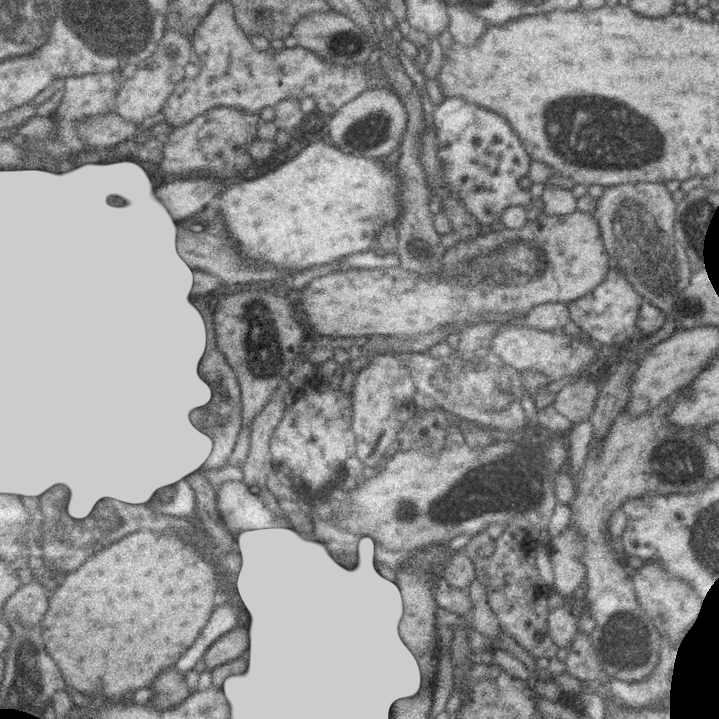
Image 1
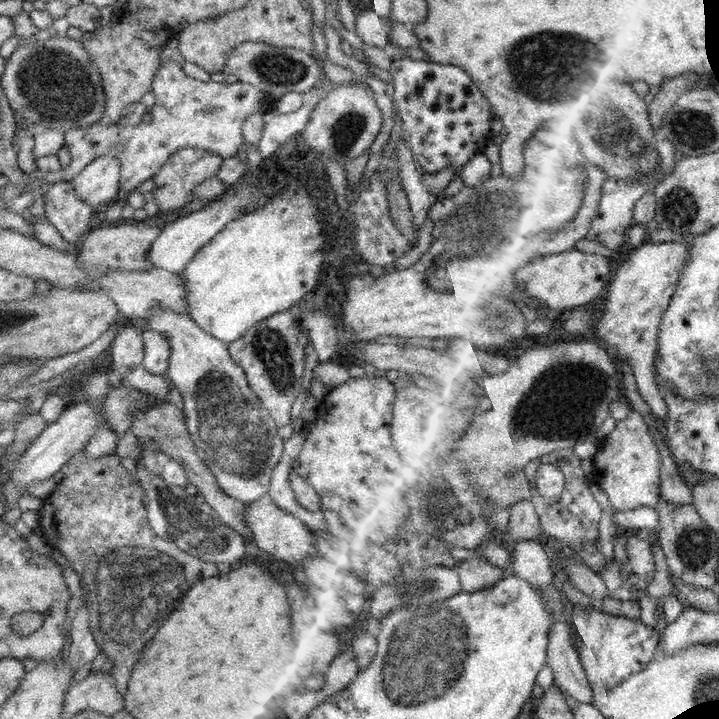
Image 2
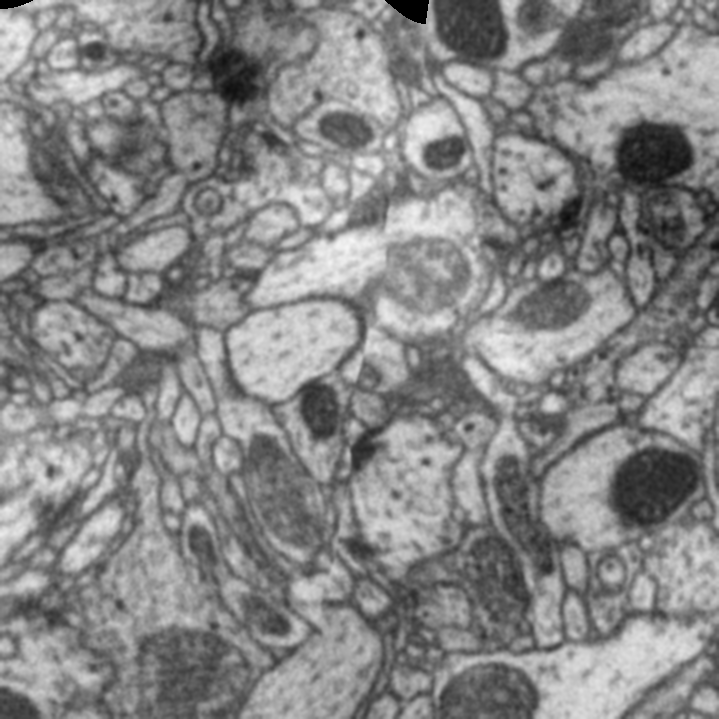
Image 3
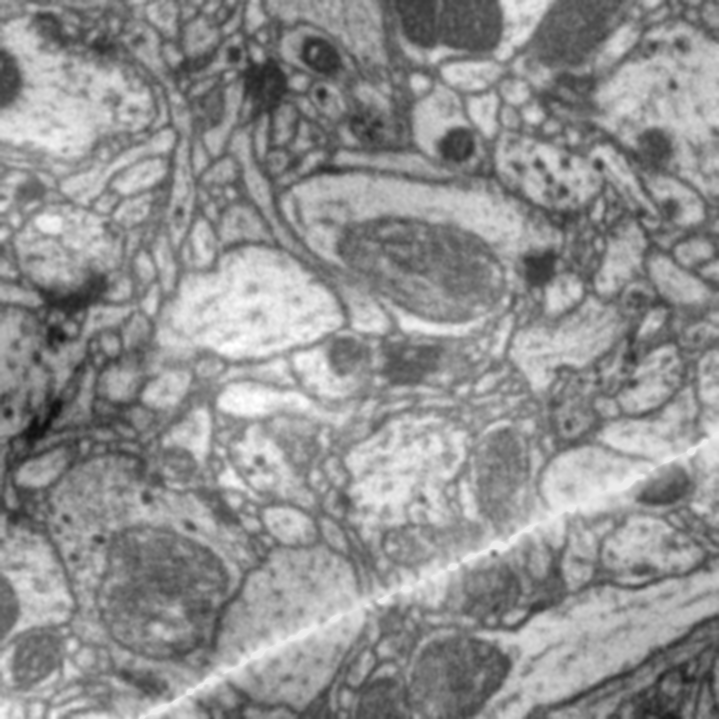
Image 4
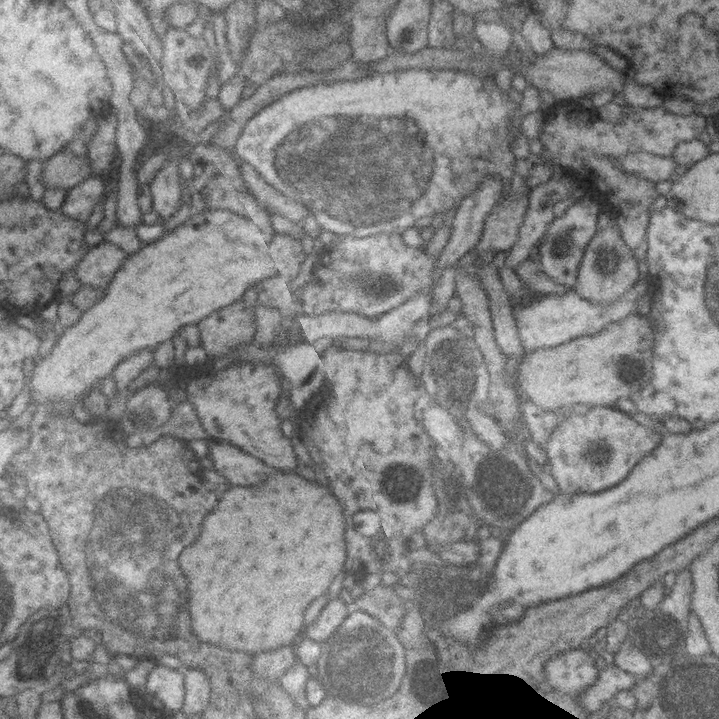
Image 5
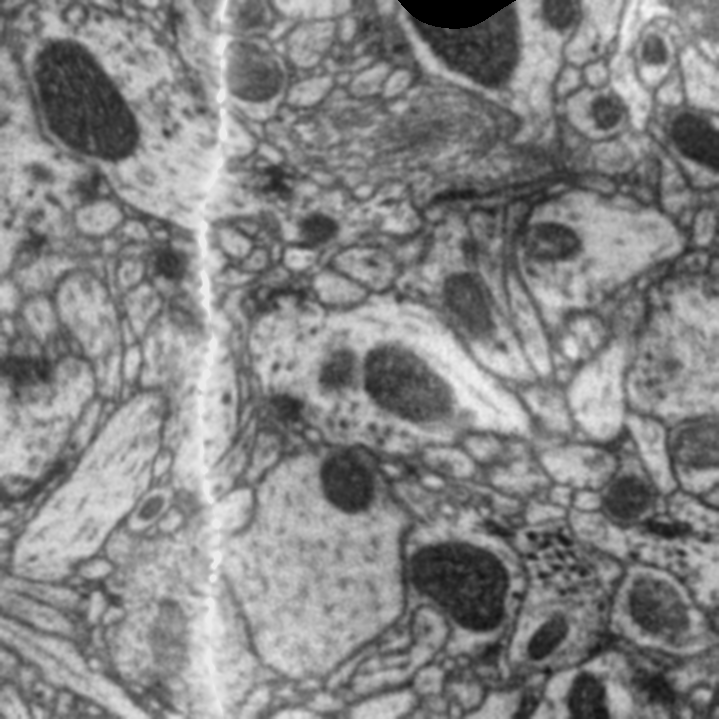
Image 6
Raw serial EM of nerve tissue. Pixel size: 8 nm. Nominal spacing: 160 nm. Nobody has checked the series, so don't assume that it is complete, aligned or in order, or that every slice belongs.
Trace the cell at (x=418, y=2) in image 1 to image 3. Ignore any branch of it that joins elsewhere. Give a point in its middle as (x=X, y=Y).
(x=475, y=80)

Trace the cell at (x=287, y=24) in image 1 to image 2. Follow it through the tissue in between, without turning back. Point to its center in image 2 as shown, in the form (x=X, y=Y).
(x=276, y=14)

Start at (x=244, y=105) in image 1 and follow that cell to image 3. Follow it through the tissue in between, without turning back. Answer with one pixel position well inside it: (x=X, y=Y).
(x=271, y=173)

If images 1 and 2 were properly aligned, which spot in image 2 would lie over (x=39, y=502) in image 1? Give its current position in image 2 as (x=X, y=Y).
(x=91, y=578)

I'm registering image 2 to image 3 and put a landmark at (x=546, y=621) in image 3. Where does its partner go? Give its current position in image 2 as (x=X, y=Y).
(x=496, y=552)

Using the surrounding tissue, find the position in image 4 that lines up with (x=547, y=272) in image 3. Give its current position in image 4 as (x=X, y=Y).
(x=564, y=280)

